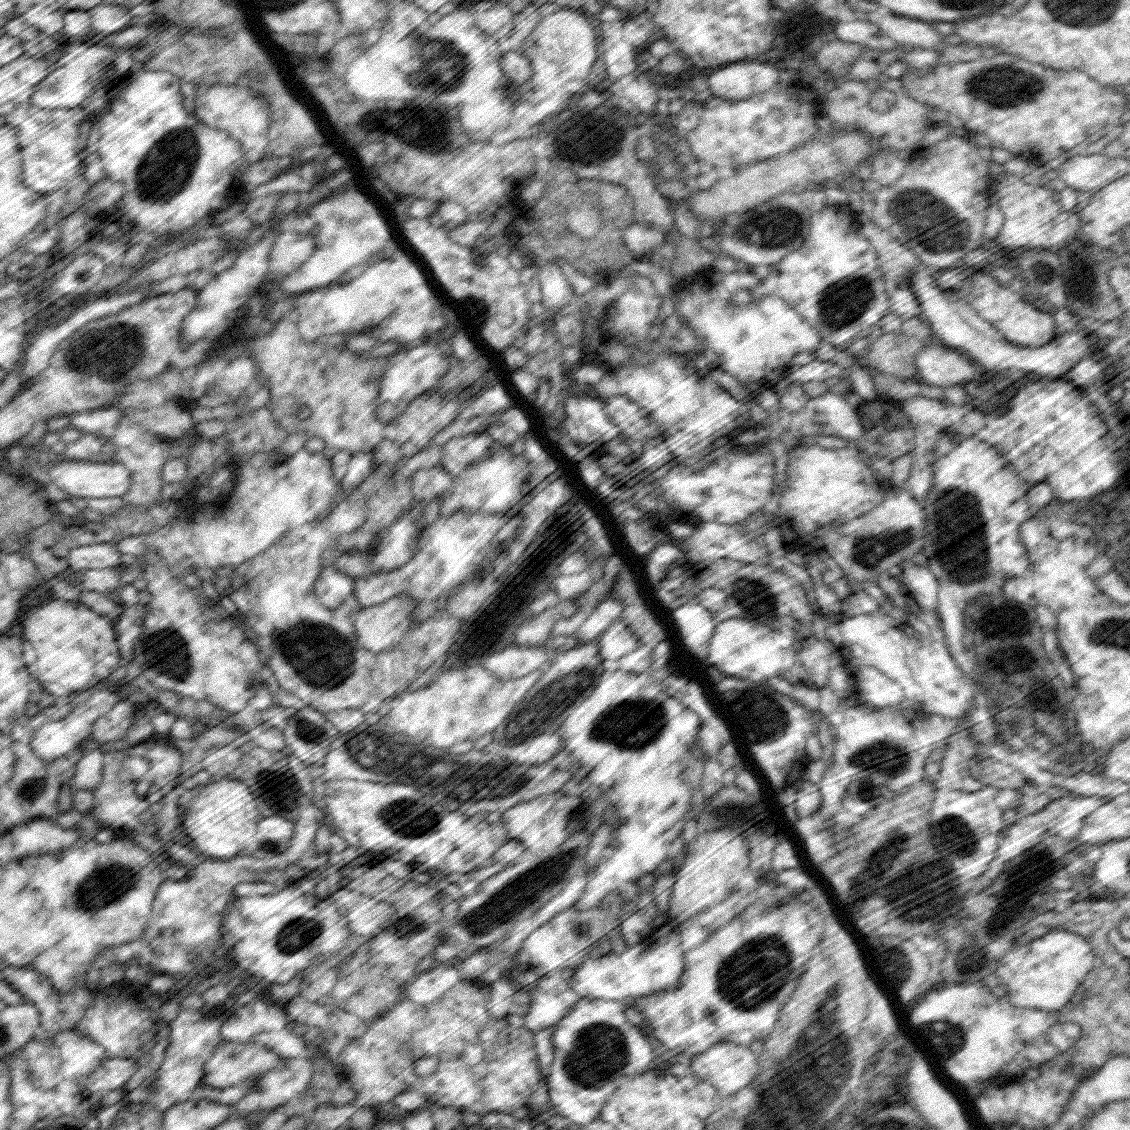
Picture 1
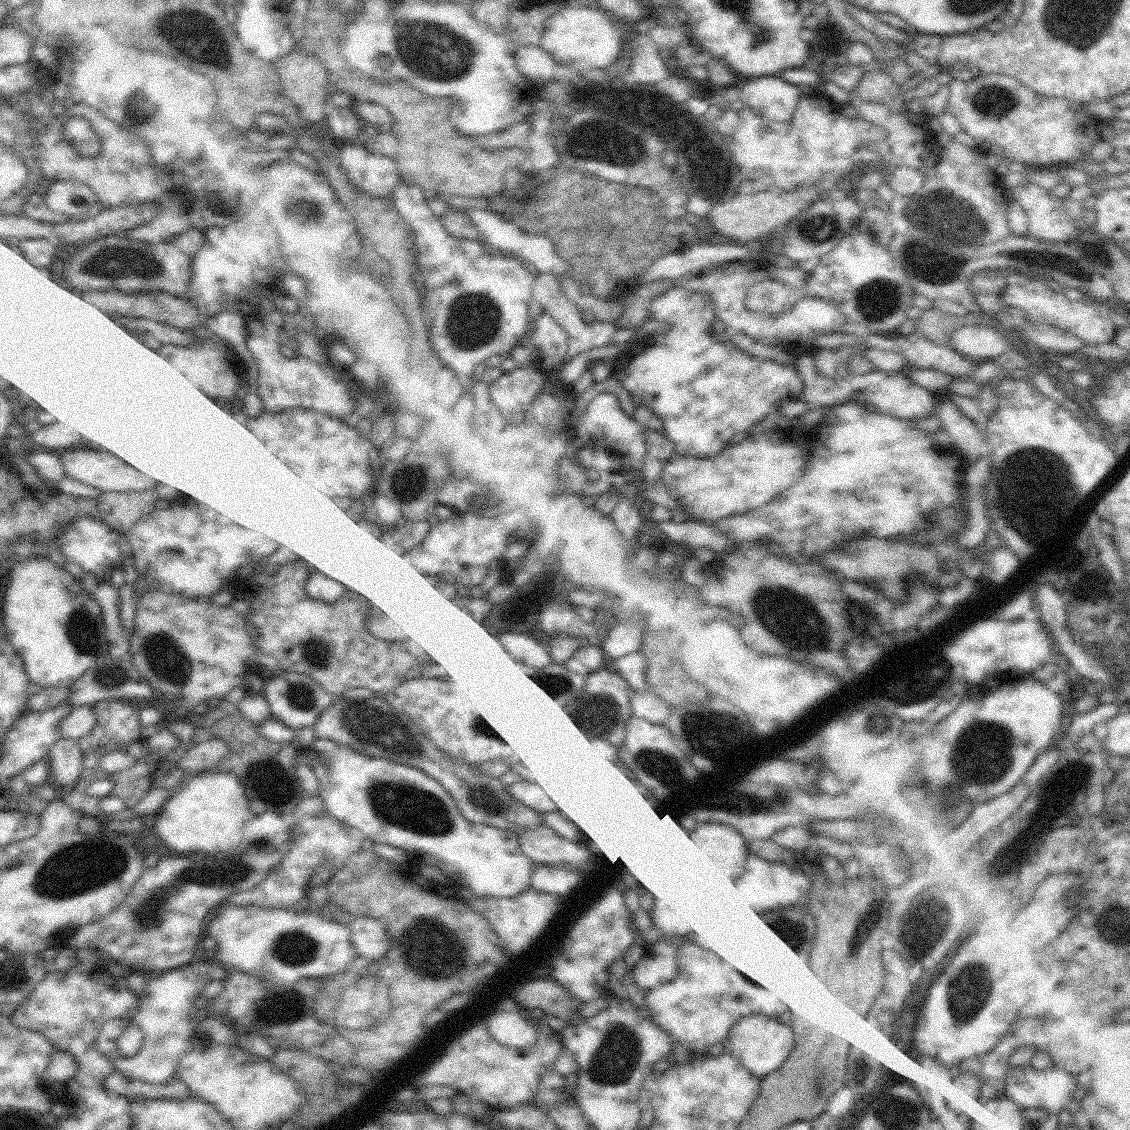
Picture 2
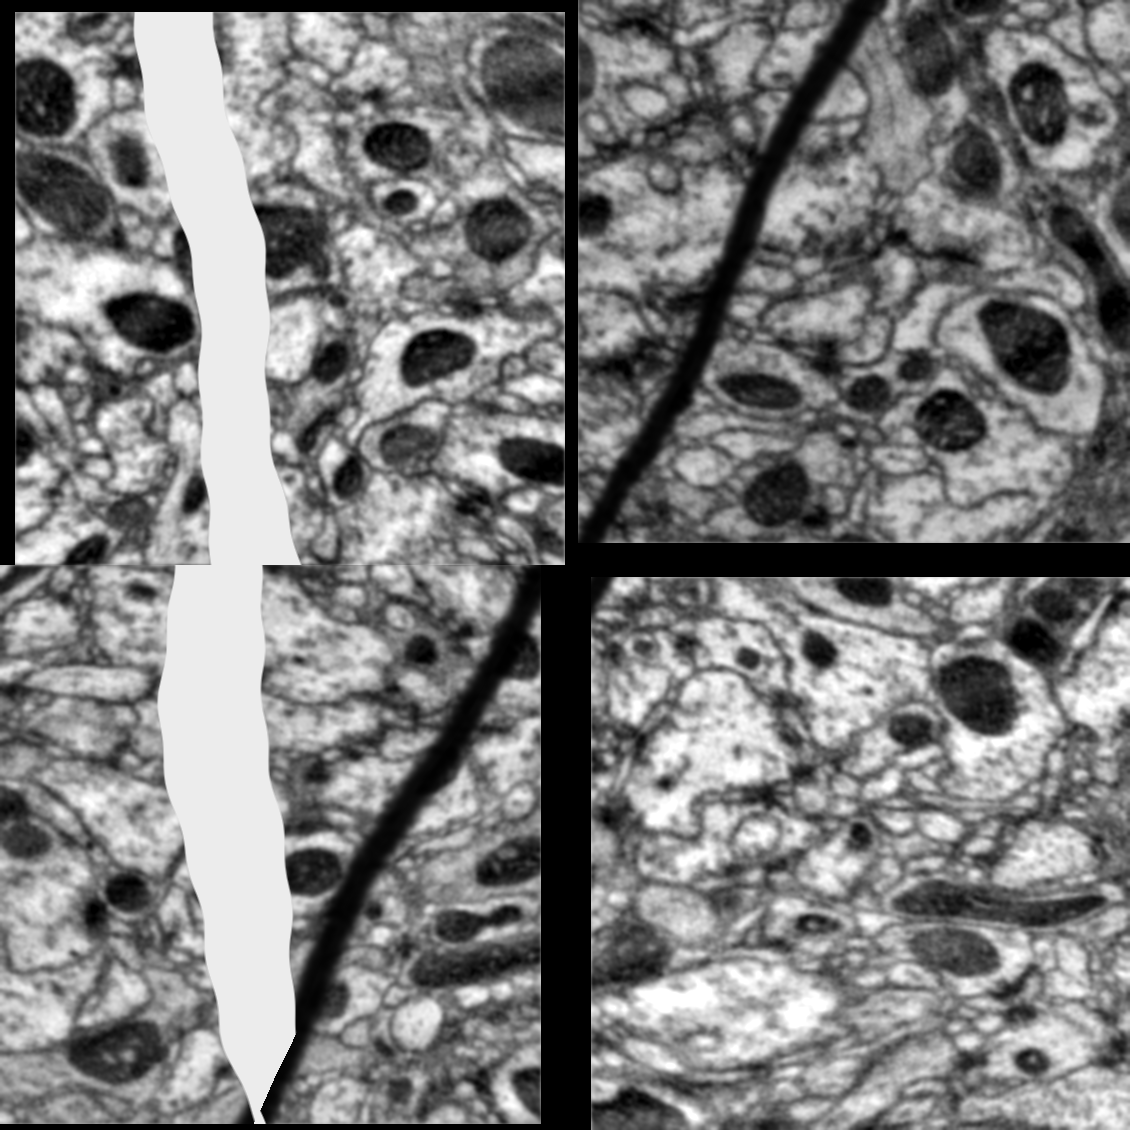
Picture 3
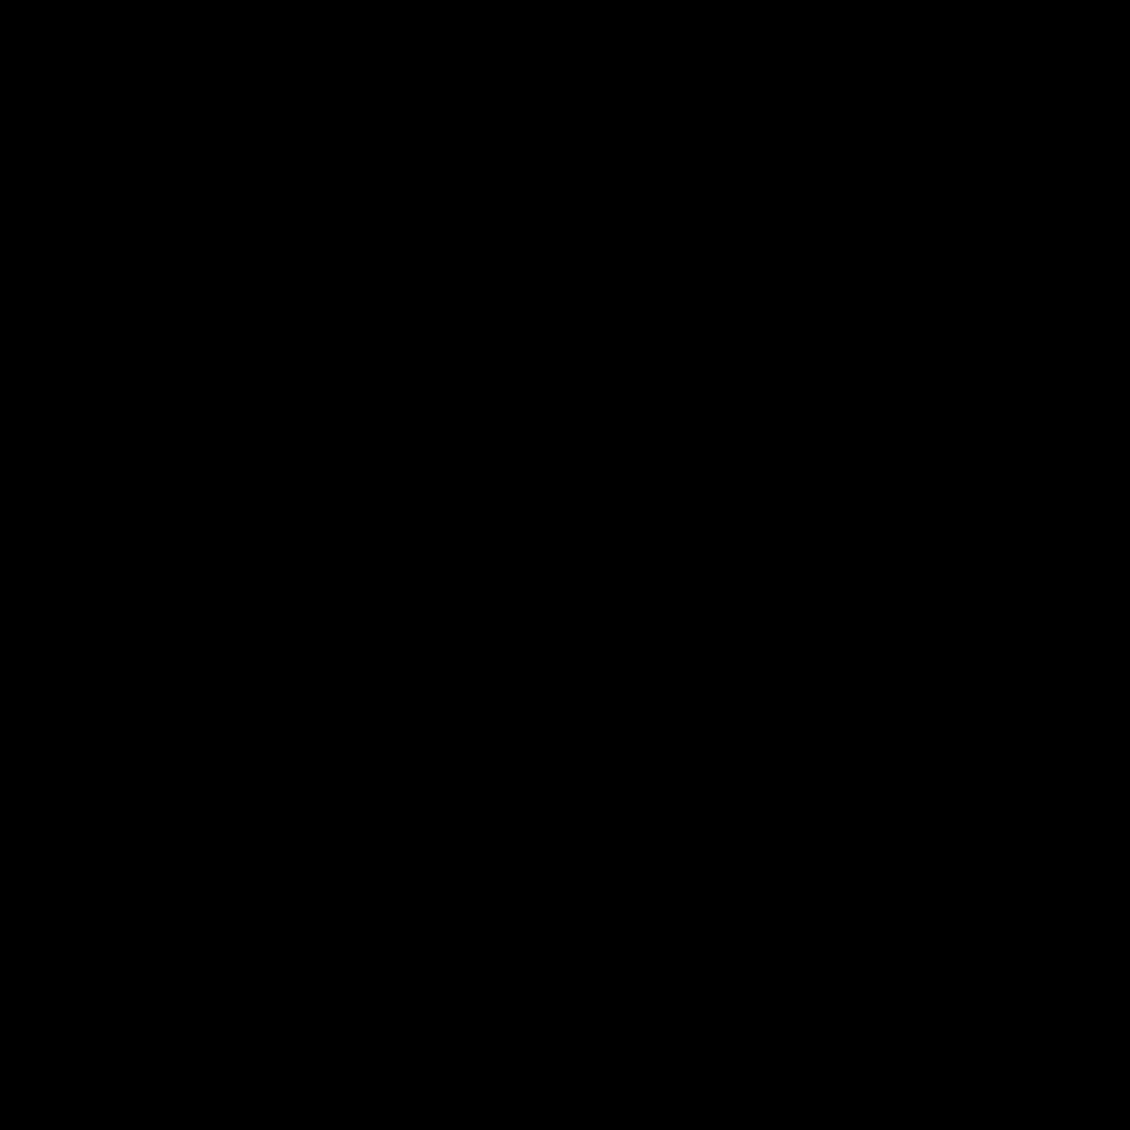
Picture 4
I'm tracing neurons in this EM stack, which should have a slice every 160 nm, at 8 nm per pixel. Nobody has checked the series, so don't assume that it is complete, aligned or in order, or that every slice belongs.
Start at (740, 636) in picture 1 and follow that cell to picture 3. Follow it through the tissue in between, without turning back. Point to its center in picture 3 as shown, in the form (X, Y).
(744, 445)

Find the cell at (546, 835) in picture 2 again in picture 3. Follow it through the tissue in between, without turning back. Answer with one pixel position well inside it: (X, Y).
(549, 357)

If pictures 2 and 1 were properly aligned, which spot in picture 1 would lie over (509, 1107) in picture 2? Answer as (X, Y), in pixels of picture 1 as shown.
(498, 1110)

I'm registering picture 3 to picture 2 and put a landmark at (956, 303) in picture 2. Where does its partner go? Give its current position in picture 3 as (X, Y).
(944, 861)

